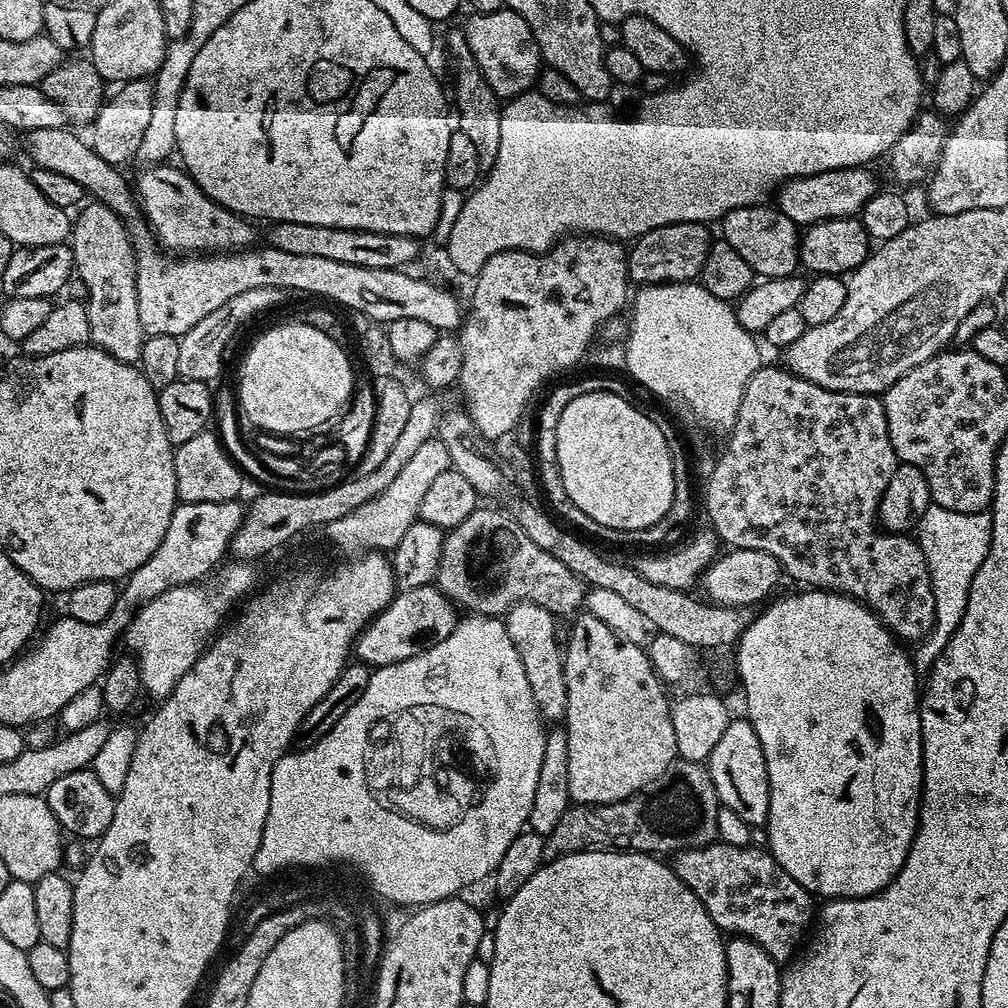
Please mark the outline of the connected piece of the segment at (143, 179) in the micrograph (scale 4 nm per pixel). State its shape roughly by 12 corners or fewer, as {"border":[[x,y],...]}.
{"border":[[183,167],[134,180],[142,215],[172,254],[231,254],[257,243]]}

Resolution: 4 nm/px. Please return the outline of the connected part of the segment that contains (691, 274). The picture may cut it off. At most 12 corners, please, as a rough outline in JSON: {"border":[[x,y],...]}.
{"border":[[674,222],[627,249],[636,286],[695,281],[709,225]]}

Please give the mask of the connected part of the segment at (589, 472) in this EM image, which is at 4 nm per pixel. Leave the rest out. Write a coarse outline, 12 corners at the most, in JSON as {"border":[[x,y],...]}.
{"border":[[626,397],[558,418],[562,486],[610,530],[676,497],[663,427]]}

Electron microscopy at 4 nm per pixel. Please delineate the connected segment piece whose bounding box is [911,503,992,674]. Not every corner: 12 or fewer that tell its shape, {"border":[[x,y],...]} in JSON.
{"border":[[932,503],[918,525],[936,625],[911,657],[927,674],[954,638],[992,541],[991,511]]}

